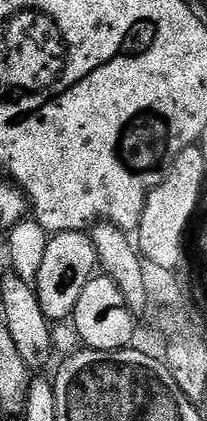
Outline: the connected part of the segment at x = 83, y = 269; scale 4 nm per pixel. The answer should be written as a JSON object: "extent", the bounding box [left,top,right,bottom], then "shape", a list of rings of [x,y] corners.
{"extent":[36,231,100,321],"shape":[[[60,231],[49,240],[39,269],[36,290],[43,313],[50,321],[66,321],[84,294],[84,285],[93,279],[100,264],[93,238],[85,231]]]}

